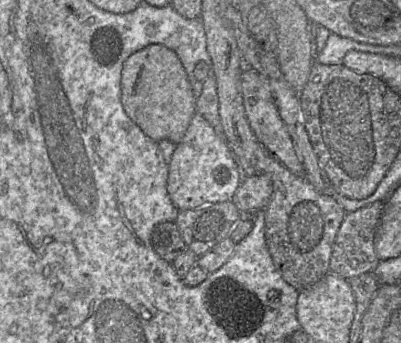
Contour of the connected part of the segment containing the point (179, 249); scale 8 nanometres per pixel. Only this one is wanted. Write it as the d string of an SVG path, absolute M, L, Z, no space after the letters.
M163 222L153 228L151 244L154 251L170 264L187 249L175 222Z

